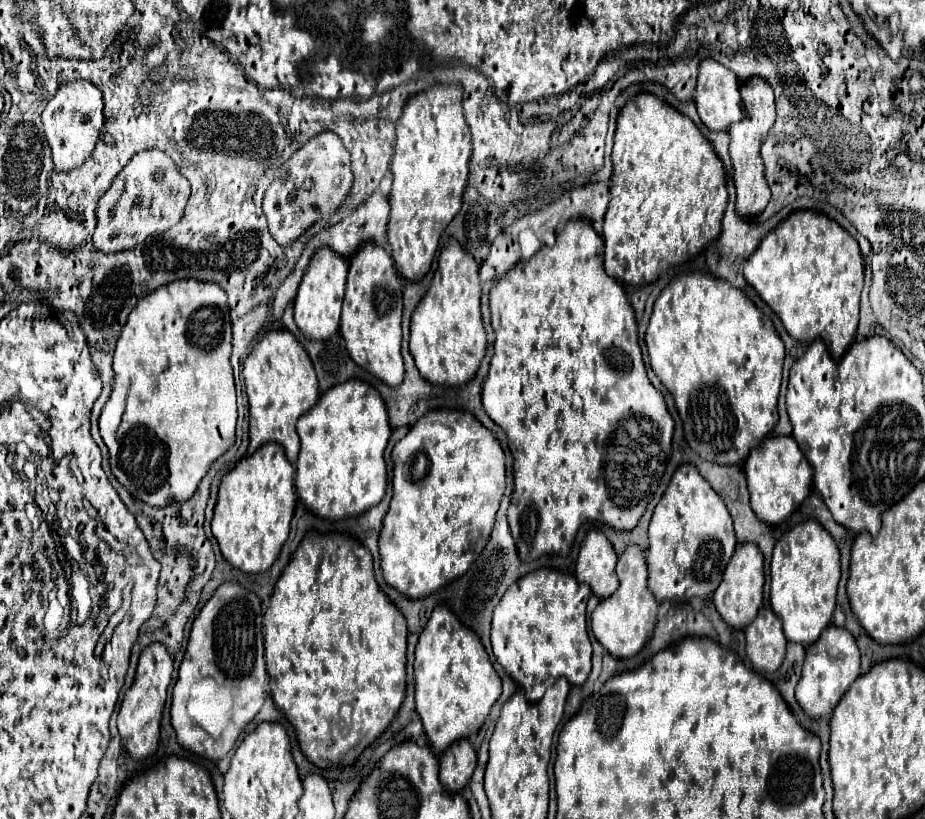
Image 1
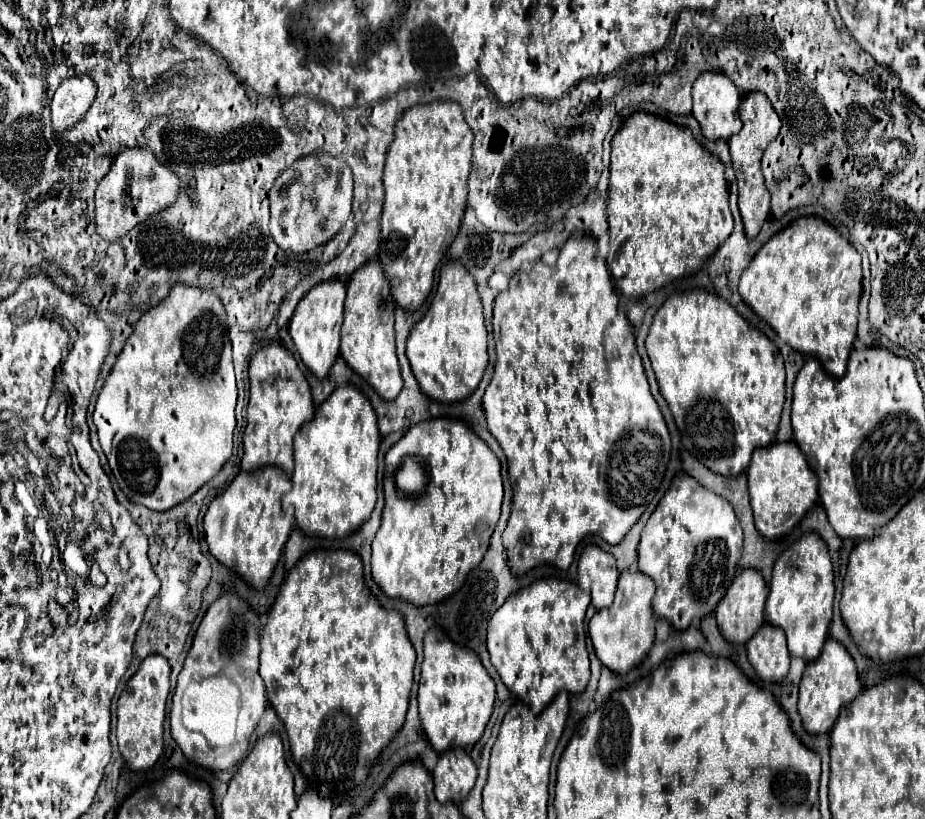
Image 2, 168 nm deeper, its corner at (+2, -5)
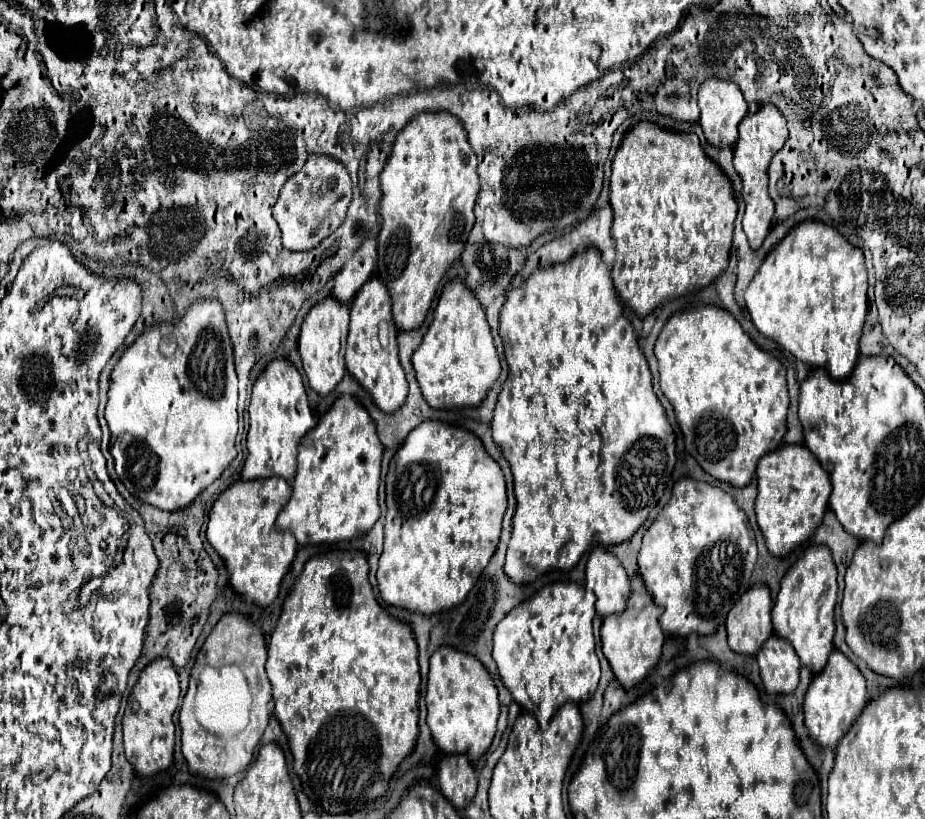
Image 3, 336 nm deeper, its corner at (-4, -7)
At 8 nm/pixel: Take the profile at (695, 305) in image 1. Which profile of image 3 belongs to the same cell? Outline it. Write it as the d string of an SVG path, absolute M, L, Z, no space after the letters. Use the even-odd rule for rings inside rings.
M696 305L672 313L656 341L654 355L658 359L660 389L674 407L678 425L684 433L686 451L714 479L736 487L750 483L758 459L778 449L784 441L788 411L786 367L776 357L762 351L744 333L730 311L714 305Z

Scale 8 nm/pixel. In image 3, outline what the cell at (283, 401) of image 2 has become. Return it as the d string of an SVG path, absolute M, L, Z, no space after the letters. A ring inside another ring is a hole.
M274 359L266 365L252 387L252 399L248 405L250 429L246 437L248 457L242 469L242 479L266 479L284 477L288 483L296 475L296 449L300 439L316 425L302 375L290 359Z

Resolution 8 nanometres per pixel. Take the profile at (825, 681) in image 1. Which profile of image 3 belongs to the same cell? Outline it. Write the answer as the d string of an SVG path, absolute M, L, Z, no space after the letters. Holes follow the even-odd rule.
M834 649L826 667L818 675L814 675L806 691L804 721L810 737L820 747L836 747L842 735L846 735L846 731L850 729L850 723L862 713L866 701L866 679L850 659L846 659L838 649Z

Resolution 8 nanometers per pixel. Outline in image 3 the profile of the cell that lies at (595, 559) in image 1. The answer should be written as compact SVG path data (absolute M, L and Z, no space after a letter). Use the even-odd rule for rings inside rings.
M602 547L592 549L588 563L586 563L586 589L592 589L596 593L596 613L600 617L608 617L610 613L620 613L626 605L626 599L630 595L630 579L622 567L622 563Z

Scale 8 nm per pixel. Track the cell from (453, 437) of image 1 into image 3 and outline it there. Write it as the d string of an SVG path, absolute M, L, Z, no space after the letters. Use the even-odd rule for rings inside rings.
M426 421L422 423L422 427L416 427L414 431L410 431L410 435L406 437L404 445L396 451L394 459L392 459L392 467L390 467L390 485L386 487L386 505L388 505L388 513L386 513L386 523L384 523L384 551L380 555L380 565L378 565L378 573L376 573L376 579L378 579L378 589L380 589L380 595L382 599L388 603L388 605L396 605L396 607L404 607L408 611L416 611L416 613L438 613L438 611L444 611L444 609L450 609L454 605L460 605L462 599L466 599L468 591L472 589L472 585L476 583L478 575L484 571L486 563L490 561L490 557L494 555L496 551L496 545L498 545L498 539L500 539L500 529L502 529L502 517L508 509L508 501L506 501L506 481L504 481L504 473L500 469L500 465L486 453L482 441L474 435L474 433L460 428L449 425L447 423L438 423L438 421ZM410 463L418 463L418 465L424 465L426 467L426 481L430 481L430 489L424 487L422 493L416 493L414 487L398 487L396 481L400 479L402 473L406 473L406 467Z

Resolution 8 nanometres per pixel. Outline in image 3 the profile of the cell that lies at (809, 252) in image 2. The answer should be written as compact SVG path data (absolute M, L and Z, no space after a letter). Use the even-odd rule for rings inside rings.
M802 221L798 223L764 259L764 263L760 265L760 269L756 271L750 287L746 289L746 309L754 321L754 325L758 327L758 331L770 339L774 339L776 343L780 343L784 349L788 349L794 357L798 357L800 361L804 361L806 365L812 367L822 367L830 373L832 379L848 379L850 371L854 371L856 361L858 361L858 341L860 341L860 333L862 333L862 325L864 325L864 317L868 311L868 297L866 297L866 289L868 289L868 277L866 277L866 267L864 267L864 255L862 249L850 245L836 229L832 229L830 225L822 223L822 221Z

